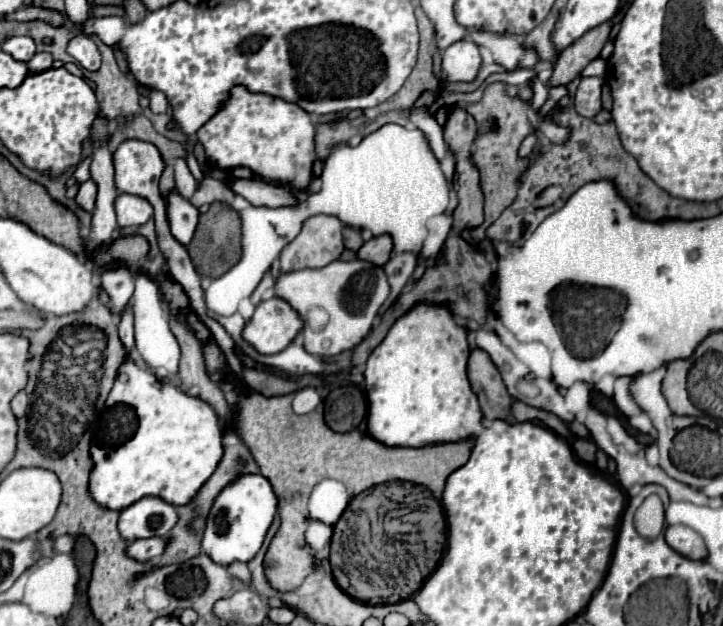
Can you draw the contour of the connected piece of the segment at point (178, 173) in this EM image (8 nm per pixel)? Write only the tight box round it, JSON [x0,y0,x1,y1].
[174,159,196,199]

